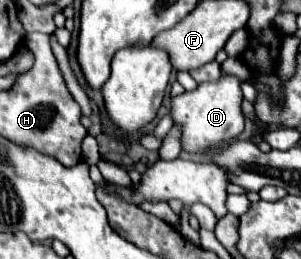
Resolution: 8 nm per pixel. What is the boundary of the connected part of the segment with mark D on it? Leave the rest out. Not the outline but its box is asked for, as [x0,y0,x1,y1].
[171,73,243,153]

